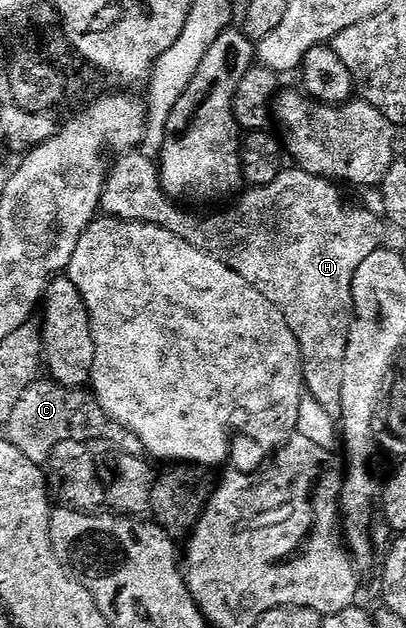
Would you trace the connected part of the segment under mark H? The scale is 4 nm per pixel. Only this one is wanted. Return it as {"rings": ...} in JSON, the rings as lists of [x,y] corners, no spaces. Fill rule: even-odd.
{"rings":[[[129,152],[119,155],[115,162],[116,167],[113,170],[111,167],[106,174],[100,210],[110,218],[145,222],[166,228],[166,232],[174,232],[178,240],[186,240],[186,244],[205,250],[207,254],[226,264],[226,268],[238,272],[238,276],[242,276],[246,284],[262,292],[262,296],[266,296],[266,300],[270,300],[270,304],[274,304],[282,312],[286,324],[290,324],[290,332],[294,332],[296,339],[301,342],[300,357],[304,360],[307,393],[318,400],[318,404],[322,404],[326,412],[333,416],[339,415],[346,344],[352,323],[354,272],[358,272],[358,264],[362,264],[362,260],[366,260],[370,252],[381,249],[383,242],[380,241],[384,238],[385,226],[381,215],[347,206],[340,195],[341,187],[327,178],[319,178],[299,168],[284,168],[270,184],[245,189],[231,203],[233,206],[229,210],[220,210],[209,218],[199,218],[188,211],[191,209],[181,208],[169,198],[160,182],[160,171],[153,159],[138,152]]]}

